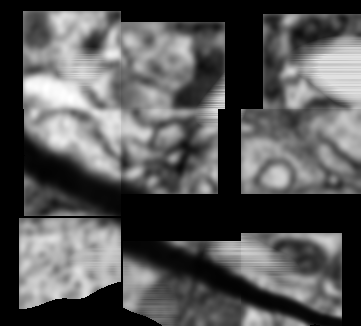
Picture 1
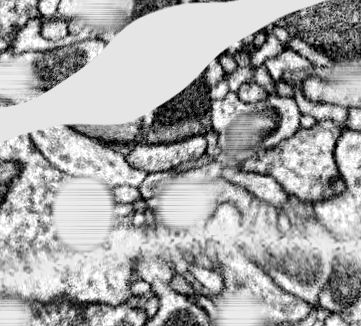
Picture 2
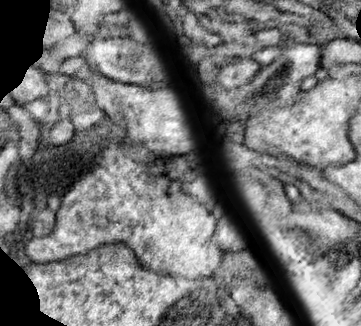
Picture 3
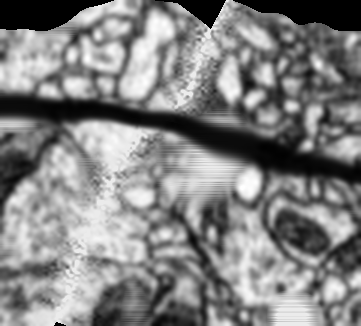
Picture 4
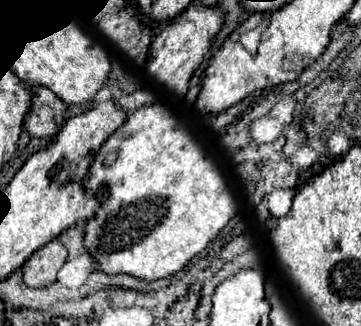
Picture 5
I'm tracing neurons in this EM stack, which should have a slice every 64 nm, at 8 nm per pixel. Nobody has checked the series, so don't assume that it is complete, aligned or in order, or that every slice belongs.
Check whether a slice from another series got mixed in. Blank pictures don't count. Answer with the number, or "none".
5

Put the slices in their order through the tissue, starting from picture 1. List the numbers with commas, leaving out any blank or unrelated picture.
1, 2, 4, 3

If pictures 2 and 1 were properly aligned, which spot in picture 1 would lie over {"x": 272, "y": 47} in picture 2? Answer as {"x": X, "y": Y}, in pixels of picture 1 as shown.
{"x": 348, "y": 35}

